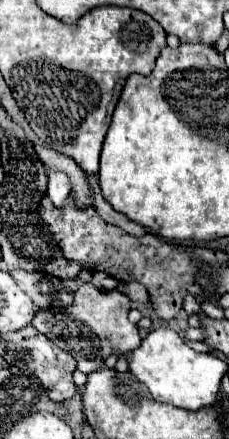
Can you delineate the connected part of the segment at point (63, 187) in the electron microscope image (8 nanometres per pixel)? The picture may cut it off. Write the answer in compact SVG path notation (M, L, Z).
M49 170L47 178L49 178L49 188L47 188L49 198L53 200L55 206L63 206L63 200L69 196L69 190L71 190L71 184L67 182L67 174L59 174L57 170Z

